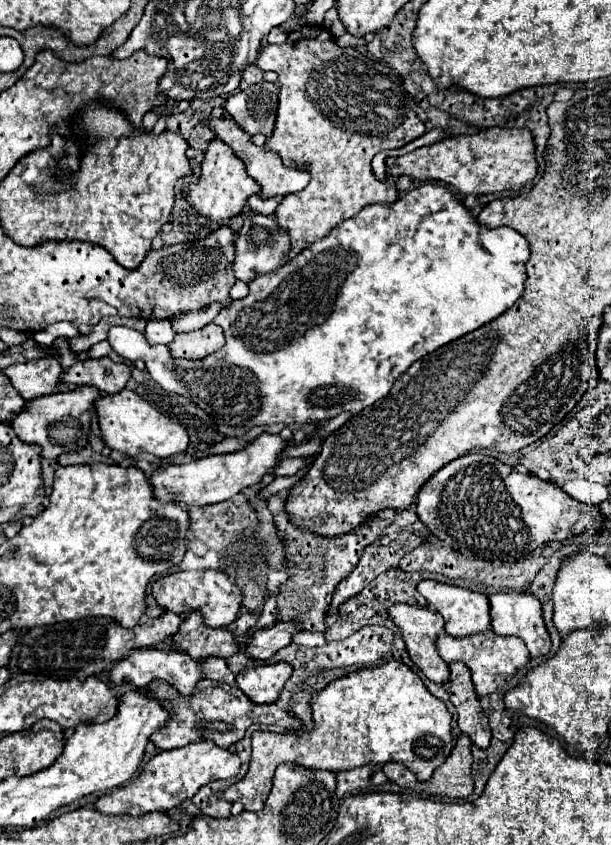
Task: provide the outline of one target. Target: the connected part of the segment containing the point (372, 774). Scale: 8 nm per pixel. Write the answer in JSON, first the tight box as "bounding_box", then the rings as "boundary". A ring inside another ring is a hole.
{"bounding_box":[337,764,387,796],"boundary":[[[365,764],[359,768],[343,770],[337,774],[337,796],[345,794],[359,794],[359,792],[369,792],[375,786],[383,784],[387,780],[383,766],[379,764]]]}

